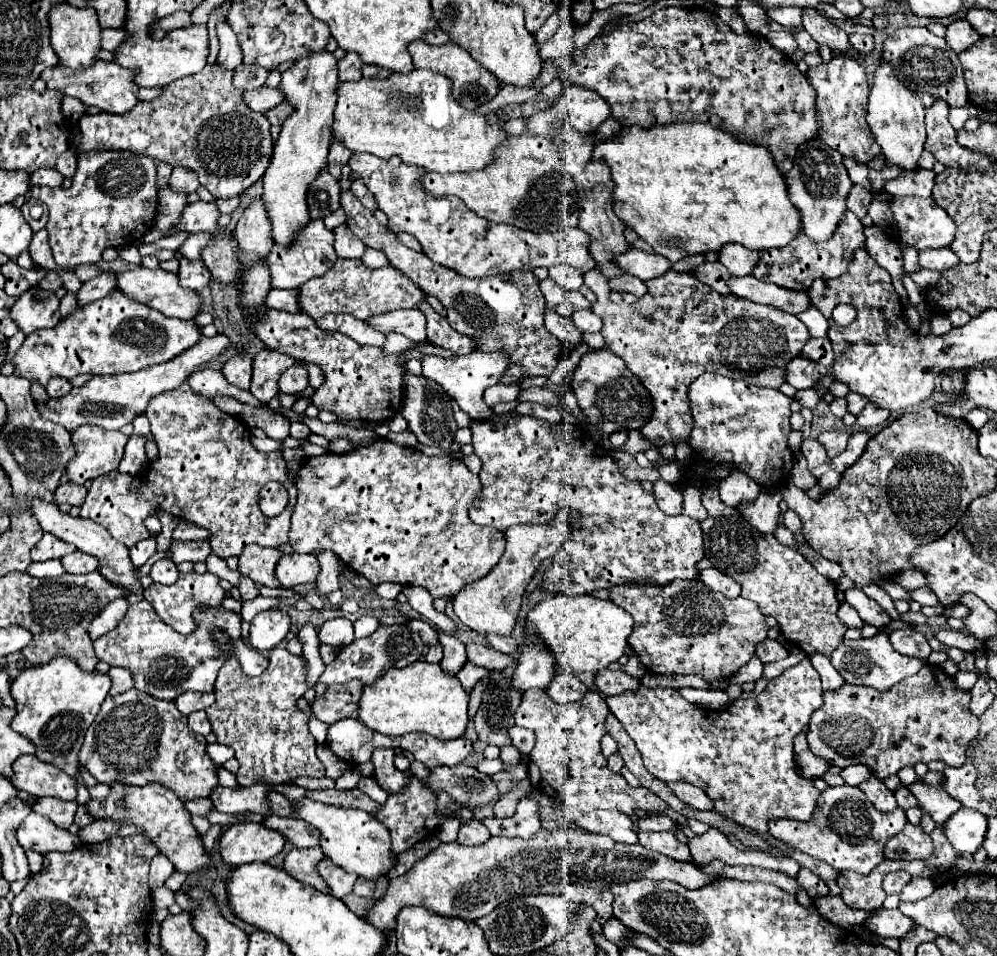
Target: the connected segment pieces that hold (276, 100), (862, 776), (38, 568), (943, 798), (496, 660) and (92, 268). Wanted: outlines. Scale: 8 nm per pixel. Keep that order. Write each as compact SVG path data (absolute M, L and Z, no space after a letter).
M259 87L255 91L245 91L245 105L251 107L253 111L267 113L269 109L277 107L279 103L285 101L285 95L279 87Z
M855 765L855 767L845 767L841 771L841 777L845 779L847 785L861 785L865 779L869 779L873 773L867 769L867 767L861 767L861 765Z
M53 559L53 561L43 561L43 563L31 563L27 573L35 577L59 577L65 573L65 569L61 567L59 559Z
M919 781L909 787L909 791L917 797L919 807L923 807L935 823L945 823L953 813L961 809L961 803L957 803L953 797L949 797L943 789L941 791L931 791L929 785L921 785Z
M467 645L467 659L479 667L487 669L499 669L505 671L515 665L515 655L505 655L499 651L493 651L487 645Z
M81 265L81 267L75 267L75 273L77 273L77 277L85 283L85 281L89 281L91 277L99 275L101 269L99 269L97 265Z

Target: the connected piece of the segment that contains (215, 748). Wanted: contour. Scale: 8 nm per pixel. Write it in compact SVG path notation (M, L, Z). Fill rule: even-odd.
M213 743L209 745L209 757L213 757L215 763L223 765L227 759L231 759L235 755L233 747L227 747L227 745L221 745L221 743Z

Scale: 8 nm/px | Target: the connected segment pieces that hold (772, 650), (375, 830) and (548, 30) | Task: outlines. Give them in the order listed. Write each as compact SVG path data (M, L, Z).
M765 639L761 643L757 643L755 647L755 655L763 661L763 663L771 663L771 661L779 661L779 659L785 659L789 653L775 641L775 639Z
M301 799L297 803L299 819L307 821L309 825L317 827L321 833L321 849L327 857L331 857L333 863L343 867L349 873L357 873L365 879L377 879L381 875L387 875L397 865L397 855L393 855L391 849L391 835L379 823L371 813L359 811L359 809L345 809L313 799Z
M557 10L548 17L547 21L537 32L536 42L540 43L545 41L546 39L548 40L550 36L554 35L557 28L559 27L559 24L560 24L560 19L559 19L559 14Z

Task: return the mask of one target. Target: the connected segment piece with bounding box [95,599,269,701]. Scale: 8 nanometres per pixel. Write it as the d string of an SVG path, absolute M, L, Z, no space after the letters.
M143 599L141 603L129 607L127 615L119 621L119 625L113 631L101 635L95 641L95 653L101 661L109 665L129 669L135 681L135 689L163 701L175 701L177 695L181 695L181 691L197 691L197 693L215 691L217 671L221 669L219 651L209 637L215 627L227 631L229 637L233 639L235 655L239 657L245 673L261 675L265 671L269 663L267 657L241 641L239 613L229 611L225 607L197 607L195 619L197 619L197 631L193 631L193 635L181 635L167 623L163 623L155 613L155 609Z

